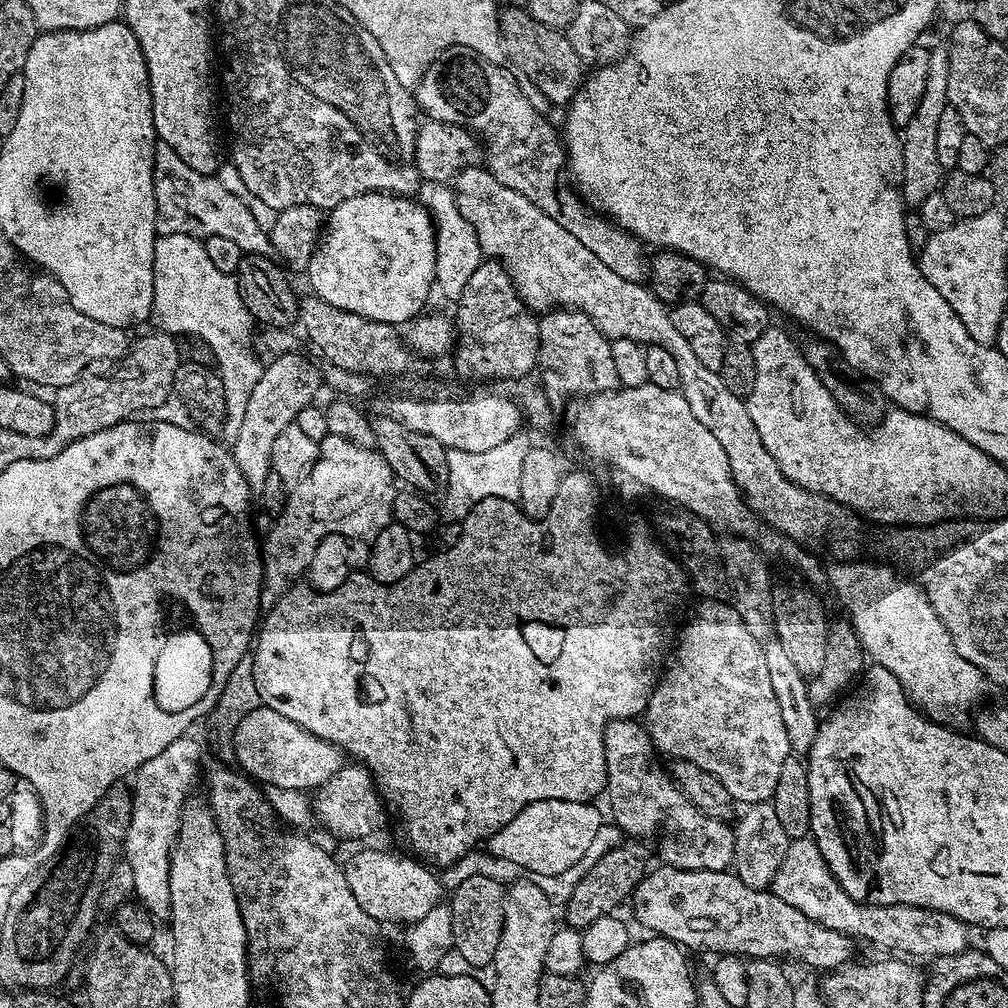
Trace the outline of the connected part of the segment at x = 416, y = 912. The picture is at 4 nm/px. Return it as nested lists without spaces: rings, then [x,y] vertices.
[[[360,850],[348,860],[345,859],[342,866],[346,882],[362,910],[382,924],[416,922],[424,918],[443,899],[444,887],[437,873],[435,876],[432,872],[434,870],[419,859],[403,855],[384,850]]]

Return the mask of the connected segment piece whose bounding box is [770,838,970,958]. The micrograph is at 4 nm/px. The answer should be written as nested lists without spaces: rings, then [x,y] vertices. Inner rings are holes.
[[[811,838],[793,840],[786,850],[786,858],[782,858],[782,866],[778,866],[778,874],[774,874],[770,891],[782,902],[794,906],[794,910],[802,910],[806,918],[826,926],[830,930],[838,930],[843,936],[855,938],[857,941],[869,940],[880,948],[893,948],[896,954],[914,956],[953,956],[969,947],[969,925],[945,912],[933,908],[919,908],[909,904],[859,904],[842,888],[838,878],[822,858],[822,850],[818,850],[816,841]]]

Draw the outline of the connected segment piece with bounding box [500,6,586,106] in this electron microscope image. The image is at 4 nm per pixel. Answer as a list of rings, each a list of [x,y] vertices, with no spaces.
[[[520,6],[500,12],[500,37],[505,61],[513,69],[521,68],[532,79],[533,86],[550,103],[561,106],[572,103],[572,97],[584,83],[586,65],[584,59],[574,50],[574,46],[570,46],[567,35],[561,29],[547,28],[529,14],[527,7]]]

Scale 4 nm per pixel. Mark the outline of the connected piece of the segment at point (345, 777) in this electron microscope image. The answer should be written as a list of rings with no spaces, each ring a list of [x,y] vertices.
[[[358,762],[345,763],[334,778],[322,782],[322,786],[315,789],[310,807],[317,825],[320,823],[330,835],[341,836],[344,840],[370,835],[383,822],[386,813],[386,805],[371,772]]]

